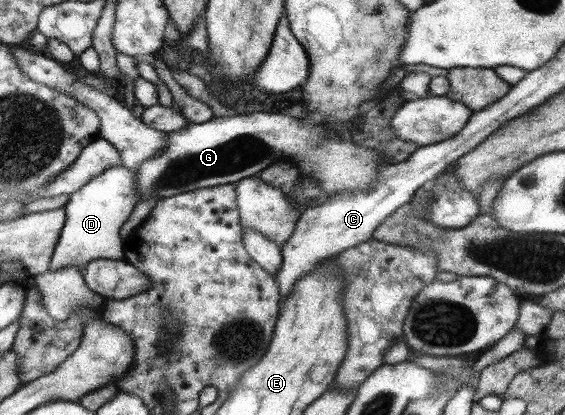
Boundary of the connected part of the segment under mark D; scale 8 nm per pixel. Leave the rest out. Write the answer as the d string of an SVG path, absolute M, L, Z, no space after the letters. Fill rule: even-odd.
M107 167L99 176L89 179L83 188L71 194L63 212L65 213L65 221L61 226L58 240L56 241L53 255L49 262L49 271L65 268L66 265L79 266L82 269L86 263L99 256L119 257L123 253L122 240L119 238L119 229L125 223L131 214L136 201L135 188L133 188L133 181L135 181L134 171L122 167Z

